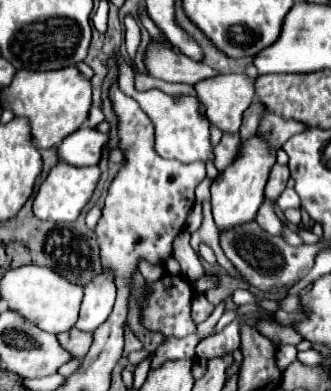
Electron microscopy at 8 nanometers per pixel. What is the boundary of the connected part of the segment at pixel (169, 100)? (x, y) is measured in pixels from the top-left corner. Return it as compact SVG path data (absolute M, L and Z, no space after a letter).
M119 51L115 59L119 71L118 81L121 91L123 89L123 93L135 97L135 101L141 105L141 109L149 115L149 119L155 125L155 151L165 159L175 159L175 161L183 161L183 163L211 159L213 151L211 151L211 143L209 143L209 121L199 115L197 99L191 95L179 95L179 99L175 99L173 95L167 95L159 89L137 91L133 87L133 81L126 79L126 74L134 74L132 67L125 62Z

